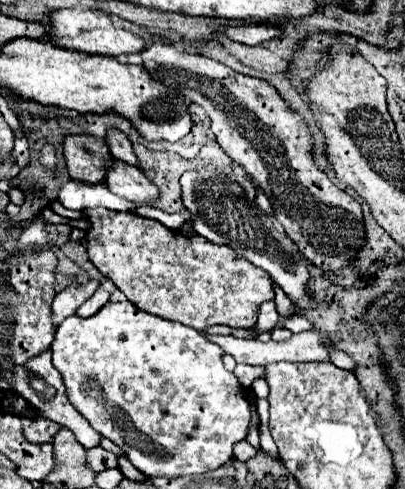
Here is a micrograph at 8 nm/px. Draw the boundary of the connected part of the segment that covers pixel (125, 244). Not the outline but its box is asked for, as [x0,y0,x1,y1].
[84,209,274,331]

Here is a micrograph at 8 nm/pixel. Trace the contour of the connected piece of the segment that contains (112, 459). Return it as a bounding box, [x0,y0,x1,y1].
[86,447,118,471]

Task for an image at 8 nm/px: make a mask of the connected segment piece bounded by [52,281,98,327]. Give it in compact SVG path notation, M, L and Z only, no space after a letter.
M90 281L90 283L72 283L66 289L62 289L54 301L52 301L52 325L58 327L64 319L76 315L76 309L92 297L92 293L96 291L98 281Z

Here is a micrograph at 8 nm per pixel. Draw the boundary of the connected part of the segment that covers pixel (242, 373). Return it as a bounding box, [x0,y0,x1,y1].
[234,365,264,387]

